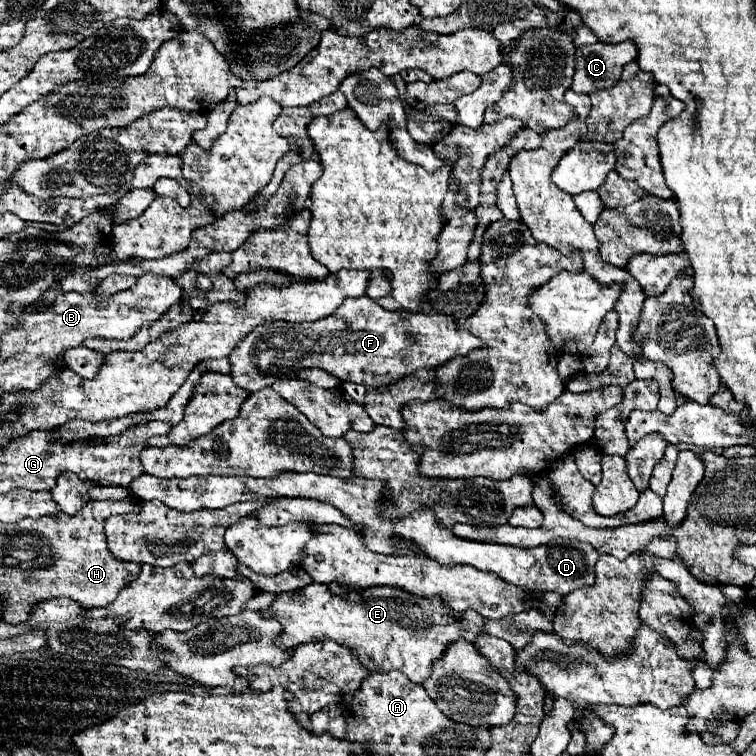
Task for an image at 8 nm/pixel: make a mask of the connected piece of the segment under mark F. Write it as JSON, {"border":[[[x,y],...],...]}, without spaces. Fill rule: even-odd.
{"border":[[[368,297],[346,299],[334,315],[314,323],[266,323],[256,327],[256,331],[242,339],[236,351],[232,351],[230,375],[236,379],[236,385],[254,393],[286,377],[296,377],[300,369],[320,367],[342,381],[362,383],[374,389],[396,383],[404,373],[438,367],[454,357],[466,357],[470,351],[486,347],[460,325],[460,321],[448,315],[402,315],[380,309],[380,305]]]}

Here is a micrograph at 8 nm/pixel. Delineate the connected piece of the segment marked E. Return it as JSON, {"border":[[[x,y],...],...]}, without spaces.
{"border":[[[312,583],[312,585],[304,587],[300,593],[280,593],[278,599],[270,607],[274,609],[274,615],[278,617],[280,625],[284,627],[282,635],[278,637],[280,647],[292,649],[302,643],[332,639],[332,641],[344,643],[346,647],[356,651],[360,661],[370,671],[388,673],[392,669],[398,669],[414,683],[424,683],[430,677],[432,665],[438,659],[442,659],[448,645],[456,643],[458,639],[464,639],[474,645],[476,637],[486,633],[484,631],[486,619],[480,613],[476,613],[476,611],[458,613],[458,611],[450,609],[448,603],[444,603],[440,597],[430,597],[430,599],[416,597],[416,595],[408,595],[408,591],[404,591],[400,587],[368,587],[362,591],[362,595],[358,591],[352,591],[346,595],[332,595],[326,585]]]}

